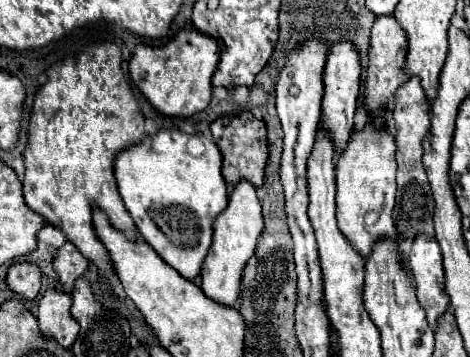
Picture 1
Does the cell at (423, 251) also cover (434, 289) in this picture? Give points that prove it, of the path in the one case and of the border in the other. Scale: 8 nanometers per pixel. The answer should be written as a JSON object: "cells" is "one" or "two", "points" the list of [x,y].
{"cells":"one","points":[[427,276]]}

